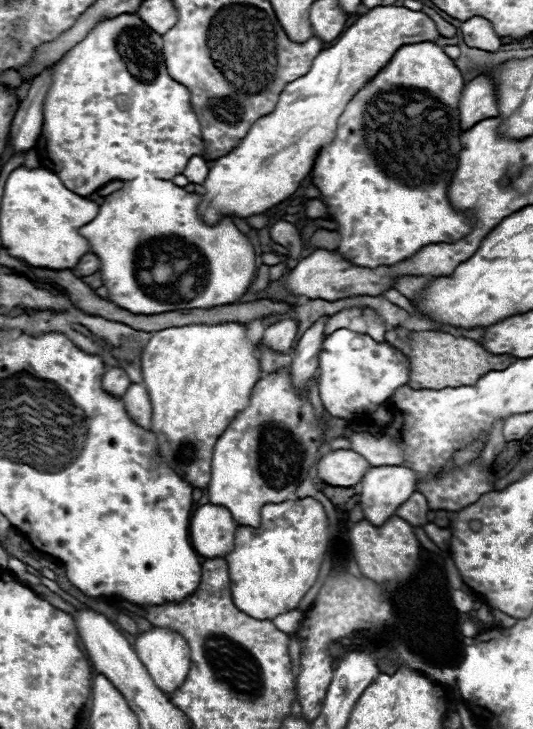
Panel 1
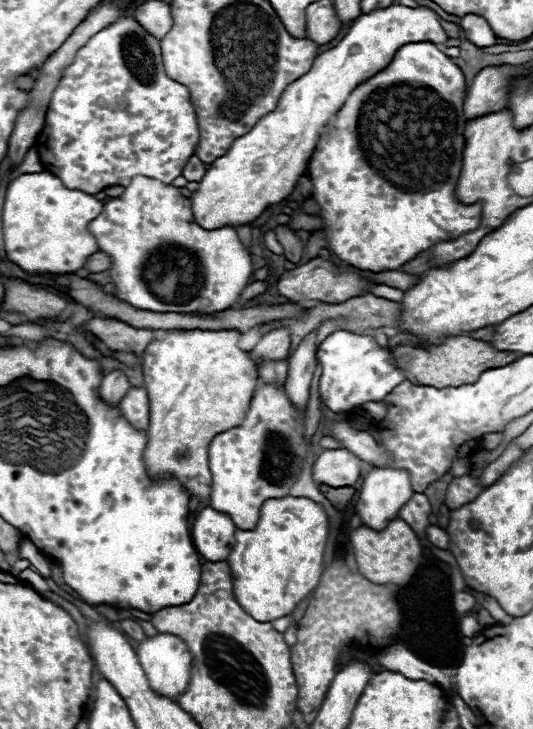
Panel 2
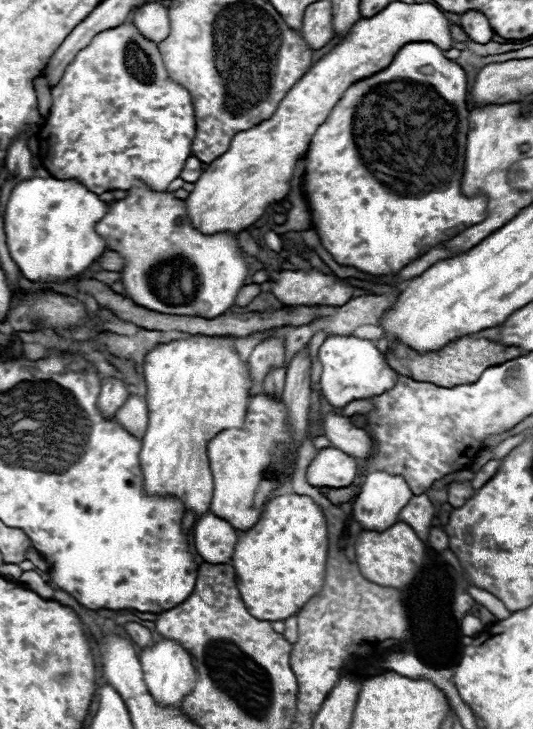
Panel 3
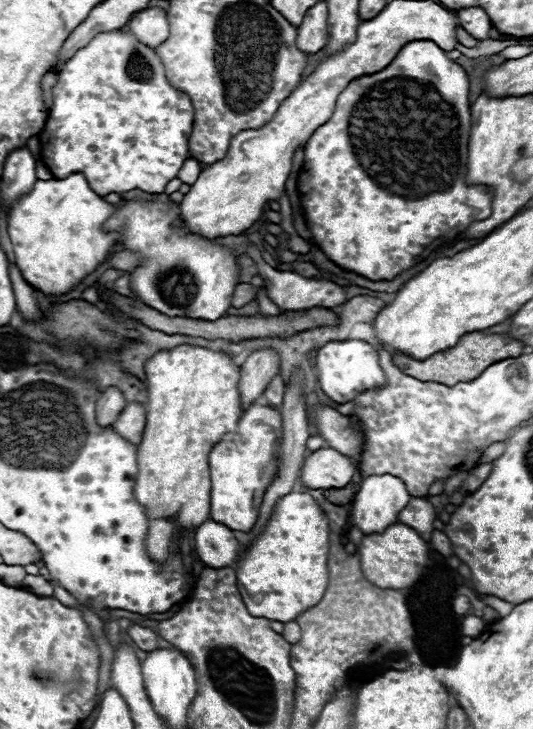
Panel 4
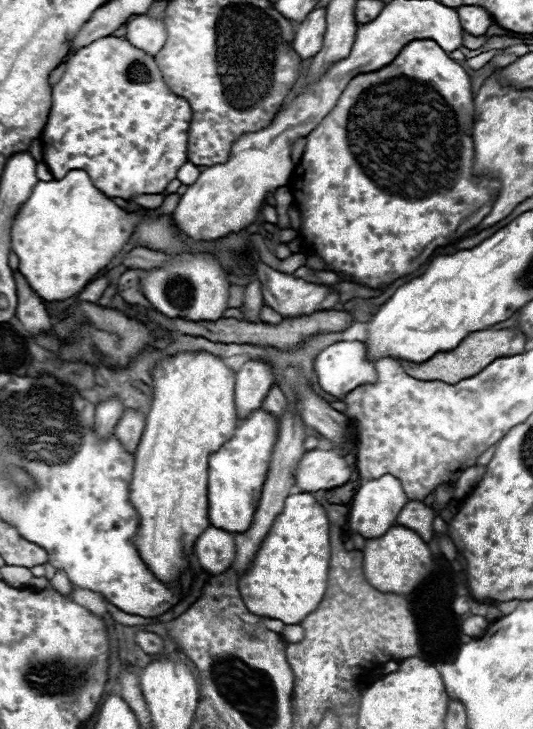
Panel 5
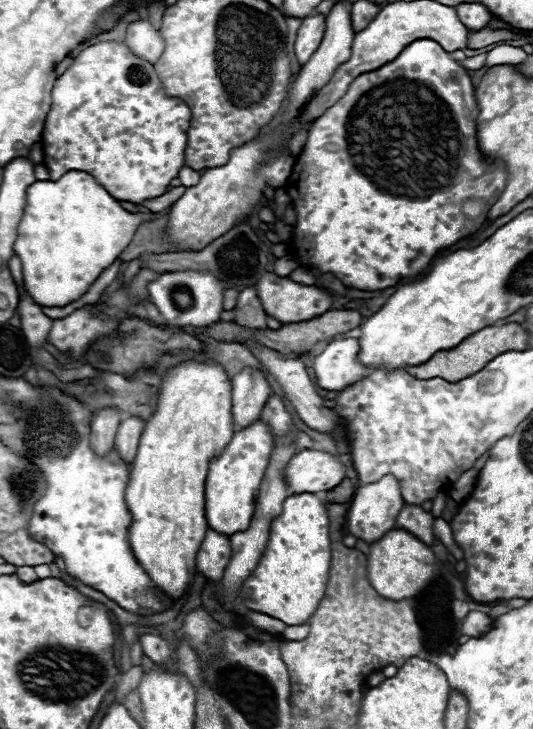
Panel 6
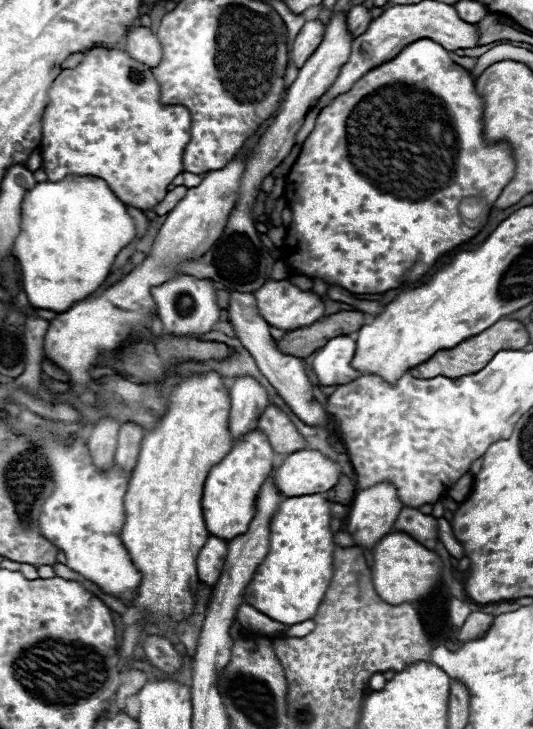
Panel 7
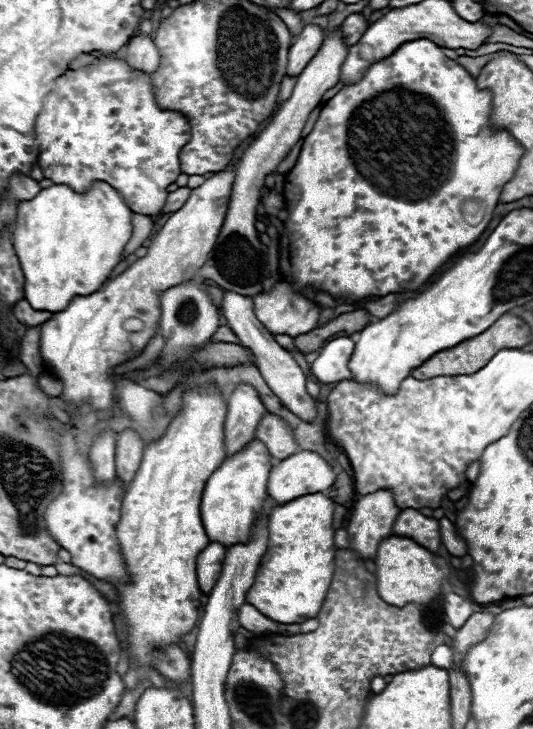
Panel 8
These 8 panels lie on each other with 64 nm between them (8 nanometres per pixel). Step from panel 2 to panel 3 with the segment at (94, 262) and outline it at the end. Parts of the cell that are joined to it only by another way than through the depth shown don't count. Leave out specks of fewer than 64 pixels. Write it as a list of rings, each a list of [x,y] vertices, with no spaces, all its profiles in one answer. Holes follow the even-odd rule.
[[[106,250],[106,252],[96,260],[96,264],[100,264],[104,270],[120,272],[120,268],[124,268],[124,258],[122,258],[118,252],[110,252],[110,250]]]

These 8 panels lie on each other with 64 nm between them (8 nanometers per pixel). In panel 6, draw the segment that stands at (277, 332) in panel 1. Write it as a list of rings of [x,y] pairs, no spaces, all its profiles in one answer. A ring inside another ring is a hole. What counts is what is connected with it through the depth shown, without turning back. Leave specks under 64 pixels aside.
[[[244,368],[240,374],[232,376],[232,420],[234,428],[248,428],[260,418],[264,404],[270,398],[270,384],[264,380],[262,372],[254,368]]]

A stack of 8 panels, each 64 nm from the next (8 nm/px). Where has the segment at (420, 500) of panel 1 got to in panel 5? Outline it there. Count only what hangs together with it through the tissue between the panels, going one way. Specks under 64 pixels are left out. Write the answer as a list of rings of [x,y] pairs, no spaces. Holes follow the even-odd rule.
[[[408,502],[398,514],[396,524],[404,524],[404,528],[412,528],[424,542],[430,542],[434,538],[432,520],[434,520],[432,508],[424,506],[422,502]]]

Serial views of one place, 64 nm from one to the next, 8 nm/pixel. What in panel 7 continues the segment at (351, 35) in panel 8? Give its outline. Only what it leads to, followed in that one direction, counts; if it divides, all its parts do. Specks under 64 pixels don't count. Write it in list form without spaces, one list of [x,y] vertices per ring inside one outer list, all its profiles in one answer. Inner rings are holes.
[[[354,6],[348,16],[346,16],[346,24],[348,24],[348,32],[352,34],[352,38],[360,36],[360,32],[366,32],[368,24],[372,22],[370,10],[366,10],[364,6]]]

